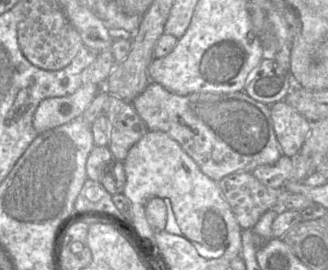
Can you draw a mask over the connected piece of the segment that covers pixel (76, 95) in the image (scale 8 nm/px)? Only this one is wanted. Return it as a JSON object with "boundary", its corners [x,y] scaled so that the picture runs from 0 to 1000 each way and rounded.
{"boundary":[[[259,311],[216,352],[128,370],[101,430],[104,481],[125,496],[244,433],[305,333],[305,319],[320,311]]]}

